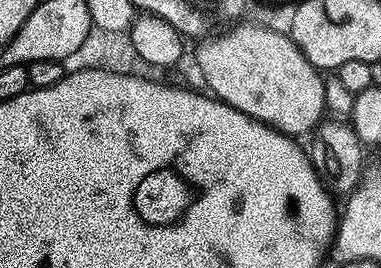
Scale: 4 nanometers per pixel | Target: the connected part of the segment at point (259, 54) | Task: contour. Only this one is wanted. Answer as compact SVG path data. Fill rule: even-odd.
M239 22L234 26L228 27L226 30L220 31L218 34L212 35L210 38L204 39L203 44L199 48L199 72L203 75L203 80L207 83L206 91L214 96L216 100L223 100L229 106L233 106L237 110L241 110L245 114L249 114L254 120L260 120L262 124L267 124L270 128L276 128L279 132L284 132L286 136L292 138L302 137L302 132L310 133L324 119L323 107L327 104L327 92L323 89L323 80L320 69L314 68L307 61L305 54L301 54L301 50L296 46L295 41L290 35L274 32L271 28L262 28L259 24L247 24L248 22Z

